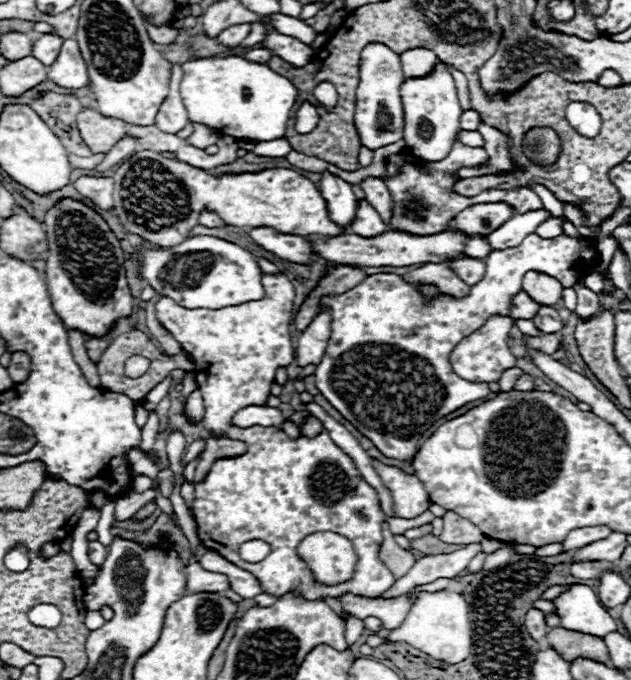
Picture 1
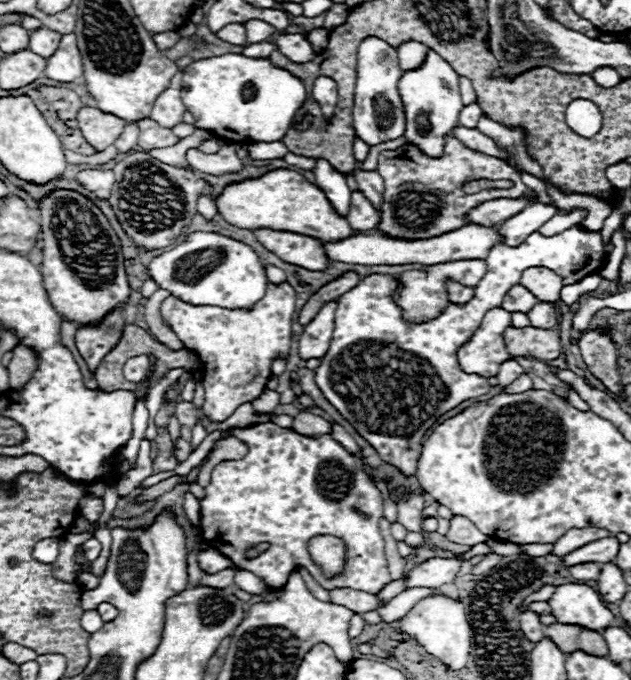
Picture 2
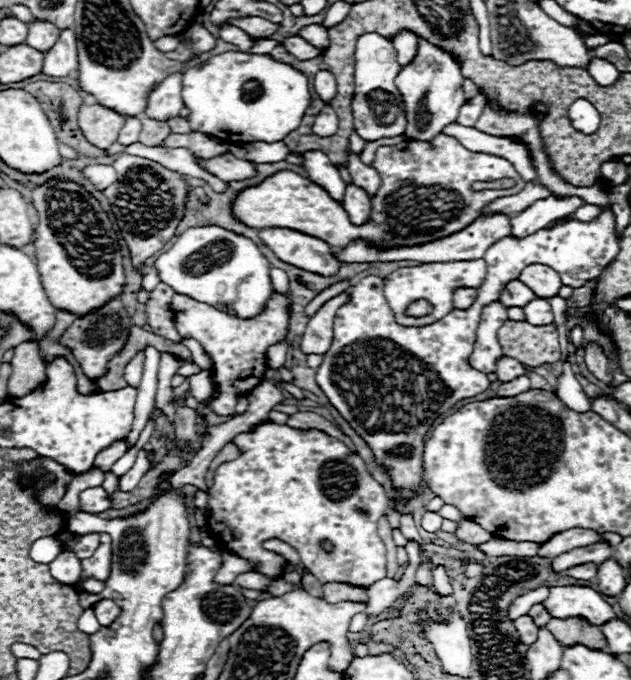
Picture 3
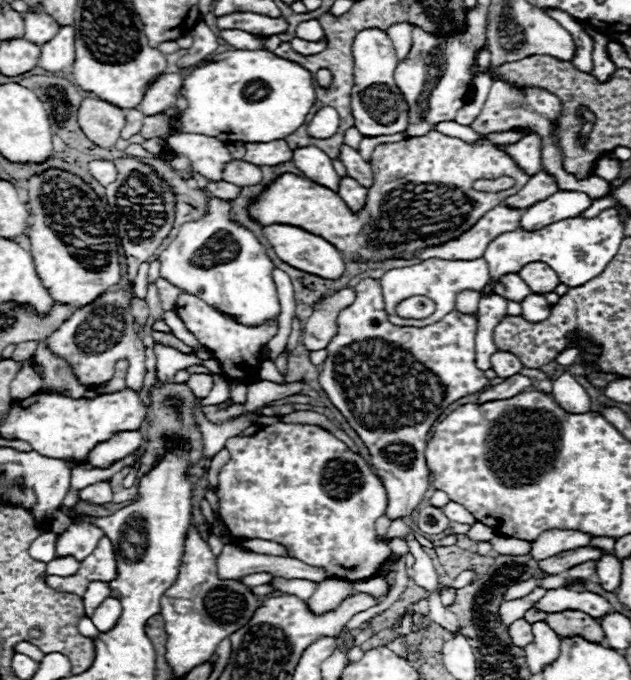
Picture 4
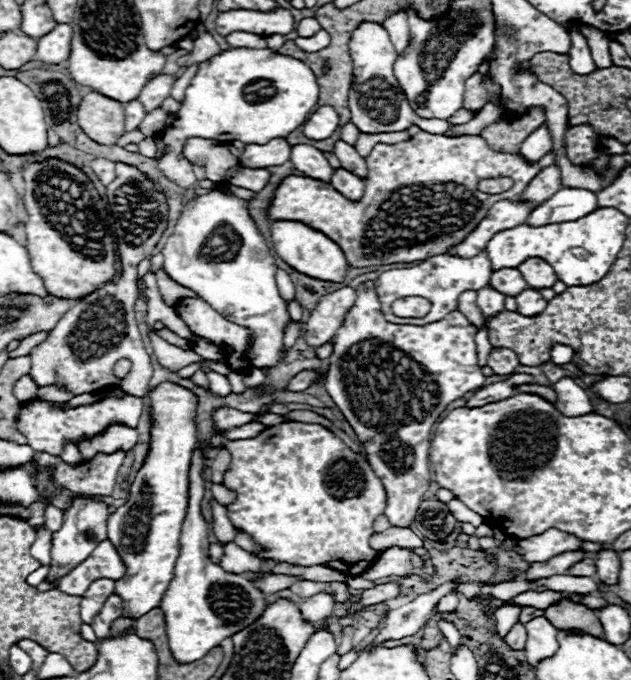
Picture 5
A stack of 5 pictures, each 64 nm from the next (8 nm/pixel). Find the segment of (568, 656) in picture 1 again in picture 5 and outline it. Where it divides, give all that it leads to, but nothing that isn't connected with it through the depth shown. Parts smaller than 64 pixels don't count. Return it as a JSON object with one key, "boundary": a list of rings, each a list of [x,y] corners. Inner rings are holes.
{"boundary":[[[560,602],[558,606],[550,606],[544,610],[546,620],[550,620],[550,624],[556,630],[578,630],[596,638],[604,636],[604,628],[598,620],[598,616],[592,610],[586,610],[586,606],[574,606],[570,602]]]}

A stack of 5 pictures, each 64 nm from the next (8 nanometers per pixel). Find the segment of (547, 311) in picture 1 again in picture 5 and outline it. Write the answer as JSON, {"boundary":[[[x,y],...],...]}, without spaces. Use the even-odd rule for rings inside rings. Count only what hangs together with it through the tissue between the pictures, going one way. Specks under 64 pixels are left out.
{"boundary":[[[524,290],[520,296],[516,296],[518,302],[518,314],[522,316],[536,316],[542,314],[546,308],[546,300],[540,296],[538,290]]]}

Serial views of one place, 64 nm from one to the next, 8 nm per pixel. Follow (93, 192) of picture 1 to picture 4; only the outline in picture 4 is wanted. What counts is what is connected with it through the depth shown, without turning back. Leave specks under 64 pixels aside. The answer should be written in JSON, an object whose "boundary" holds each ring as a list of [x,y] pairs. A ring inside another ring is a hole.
{"boundary":[[[94,160],[94,162],[90,162],[88,170],[102,186],[108,186],[108,184],[112,184],[116,180],[116,168],[108,160]]]}

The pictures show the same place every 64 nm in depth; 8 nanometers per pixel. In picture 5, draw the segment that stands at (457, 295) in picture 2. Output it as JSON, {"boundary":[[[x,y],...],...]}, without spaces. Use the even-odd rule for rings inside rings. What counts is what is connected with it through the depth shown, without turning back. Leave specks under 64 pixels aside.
{"boundary":[[[474,290],[462,292],[458,298],[458,312],[462,312],[466,318],[470,318],[470,322],[474,322],[476,328],[480,328],[484,324],[484,316],[482,316],[480,308],[476,306],[476,298],[478,298],[478,294]]]}

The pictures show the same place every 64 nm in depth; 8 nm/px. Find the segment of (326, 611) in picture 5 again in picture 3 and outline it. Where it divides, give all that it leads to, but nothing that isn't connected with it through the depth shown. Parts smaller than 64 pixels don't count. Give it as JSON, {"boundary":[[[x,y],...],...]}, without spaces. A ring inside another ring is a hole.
{"boundary":[[[324,584],[324,596],[326,602],[338,604],[338,602],[362,602],[368,604],[368,594],[362,588],[346,586],[346,584]]]}

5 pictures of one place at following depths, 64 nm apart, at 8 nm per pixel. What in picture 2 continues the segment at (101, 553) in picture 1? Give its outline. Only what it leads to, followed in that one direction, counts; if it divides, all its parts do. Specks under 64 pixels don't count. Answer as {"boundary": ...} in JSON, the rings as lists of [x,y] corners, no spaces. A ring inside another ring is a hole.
{"boundary":[[[96,538],[86,540],[86,542],[82,544],[82,548],[84,548],[84,554],[86,554],[86,558],[88,558],[90,562],[94,562],[94,560],[100,556],[100,550],[102,550],[102,546],[100,546],[100,542],[98,542]]]}

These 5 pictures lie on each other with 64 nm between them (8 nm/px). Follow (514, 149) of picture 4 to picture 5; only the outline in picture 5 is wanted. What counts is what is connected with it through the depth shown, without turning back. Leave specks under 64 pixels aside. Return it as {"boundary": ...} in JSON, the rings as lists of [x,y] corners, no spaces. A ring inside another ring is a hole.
{"boundary":[[[540,126],[538,130],[534,130],[534,132],[520,144],[518,154],[520,154],[526,162],[534,164],[534,162],[538,162],[538,160],[550,150],[550,146],[552,146],[550,134],[548,134],[548,130],[546,130],[544,126]]]}

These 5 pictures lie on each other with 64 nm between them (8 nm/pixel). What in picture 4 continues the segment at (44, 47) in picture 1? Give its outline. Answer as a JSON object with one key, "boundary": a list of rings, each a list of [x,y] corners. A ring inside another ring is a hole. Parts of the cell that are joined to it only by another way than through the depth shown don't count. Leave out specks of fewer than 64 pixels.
{"boundary":[[[28,12],[24,16],[24,30],[26,40],[34,42],[36,46],[44,46],[58,34],[58,24],[44,12]]]}

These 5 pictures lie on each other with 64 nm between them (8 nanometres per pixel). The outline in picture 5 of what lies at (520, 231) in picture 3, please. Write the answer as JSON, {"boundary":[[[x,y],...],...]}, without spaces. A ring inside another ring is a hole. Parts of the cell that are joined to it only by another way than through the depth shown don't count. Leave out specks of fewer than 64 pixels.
{"boundary":[[[562,188],[552,198],[538,204],[526,218],[526,224],[544,226],[546,222],[566,222],[570,218],[582,218],[582,214],[590,214],[594,210],[596,210],[596,194],[590,194],[590,190],[582,190],[582,188]]]}

